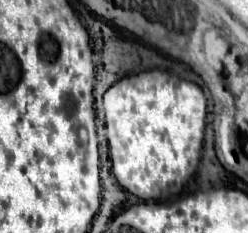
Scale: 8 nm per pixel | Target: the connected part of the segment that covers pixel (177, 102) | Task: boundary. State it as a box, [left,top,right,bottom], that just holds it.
[103,70,207,200]

